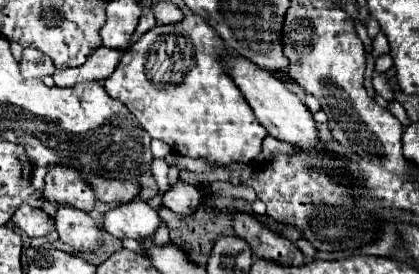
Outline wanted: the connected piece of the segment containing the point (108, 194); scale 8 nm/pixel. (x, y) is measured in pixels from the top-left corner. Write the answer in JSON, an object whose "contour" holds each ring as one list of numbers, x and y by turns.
{"contour":[[84,176,88,186,94,190,96,200,104,204,126,204,140,194,138,180,110,180,104,176]]}

